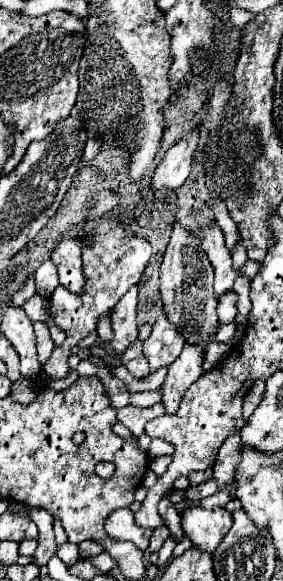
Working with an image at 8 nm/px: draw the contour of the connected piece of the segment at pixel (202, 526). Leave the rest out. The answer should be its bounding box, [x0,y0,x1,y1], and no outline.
[182,506,232,552]

